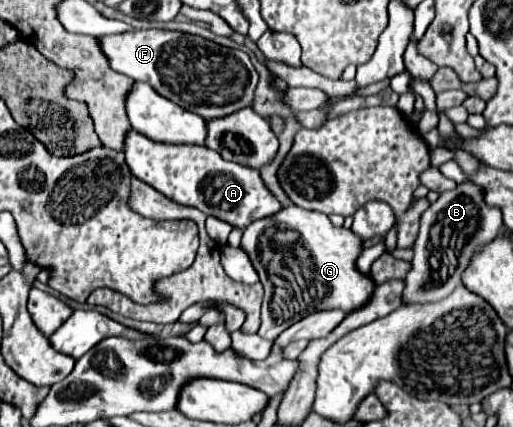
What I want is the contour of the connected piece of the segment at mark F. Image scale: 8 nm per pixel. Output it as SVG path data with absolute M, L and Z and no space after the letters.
M133 30L125 34L103 36L99 38L99 42L115 72L129 76L135 82L147 82L157 94L163 94L167 100L183 106L193 114L203 116L205 120L225 118L227 114L233 114L235 110L253 104L259 74L243 50L231 50L211 40L205 40L201 36L175 32L175 30Z

